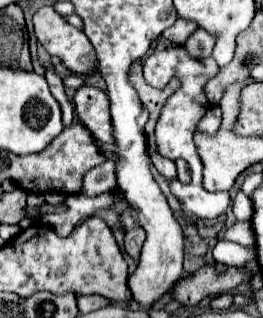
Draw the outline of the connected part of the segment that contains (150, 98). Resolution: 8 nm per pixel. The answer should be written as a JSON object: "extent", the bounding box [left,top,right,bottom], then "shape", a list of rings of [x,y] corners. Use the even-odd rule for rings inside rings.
{"extent":[131,63,180,153],"shape":[[[135,63],[135,69],[131,69],[131,83],[135,83],[137,87],[137,93],[141,97],[141,101],[147,105],[147,109],[151,111],[151,117],[147,121],[147,149],[149,153],[155,153],[155,135],[153,135],[153,129],[155,129],[155,121],[159,119],[161,115],[161,109],[165,105],[165,101],[171,97],[171,93],[180,87],[178,79],[173,78],[167,87],[163,90],[153,89],[147,85],[147,81],[143,79],[143,71],[141,71],[141,63]]]}

